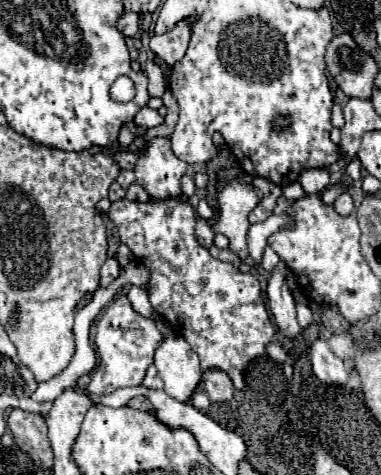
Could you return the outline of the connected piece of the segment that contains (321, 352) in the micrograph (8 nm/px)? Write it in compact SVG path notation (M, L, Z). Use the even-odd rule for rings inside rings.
M316 339L308 347L308 359L312 363L314 375L326 385L346 385L348 369L340 357L334 355L328 341Z

